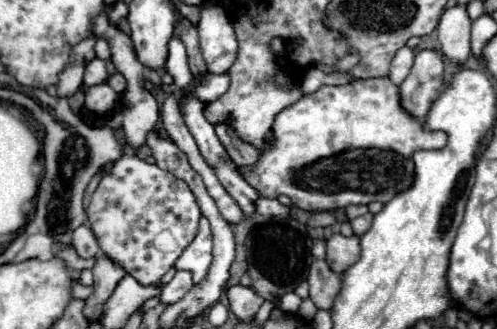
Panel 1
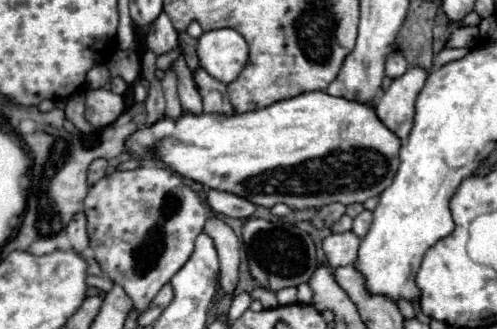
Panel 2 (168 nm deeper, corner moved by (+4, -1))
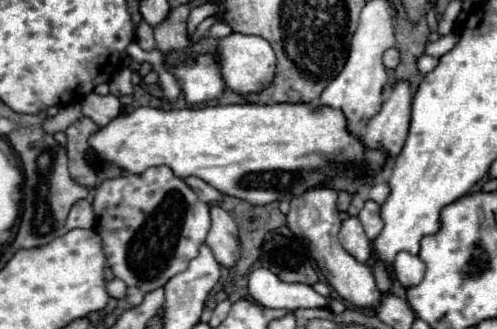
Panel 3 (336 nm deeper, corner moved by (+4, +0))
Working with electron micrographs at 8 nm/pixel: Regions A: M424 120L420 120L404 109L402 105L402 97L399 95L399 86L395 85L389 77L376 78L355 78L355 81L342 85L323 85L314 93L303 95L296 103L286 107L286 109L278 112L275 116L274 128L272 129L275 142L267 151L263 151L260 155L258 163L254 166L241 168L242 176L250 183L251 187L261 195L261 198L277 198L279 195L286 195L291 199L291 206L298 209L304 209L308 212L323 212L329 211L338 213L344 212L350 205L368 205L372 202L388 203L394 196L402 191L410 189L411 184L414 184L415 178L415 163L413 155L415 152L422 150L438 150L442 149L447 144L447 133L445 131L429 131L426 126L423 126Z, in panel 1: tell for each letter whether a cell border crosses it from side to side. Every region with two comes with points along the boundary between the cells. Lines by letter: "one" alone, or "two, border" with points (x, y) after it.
A: one

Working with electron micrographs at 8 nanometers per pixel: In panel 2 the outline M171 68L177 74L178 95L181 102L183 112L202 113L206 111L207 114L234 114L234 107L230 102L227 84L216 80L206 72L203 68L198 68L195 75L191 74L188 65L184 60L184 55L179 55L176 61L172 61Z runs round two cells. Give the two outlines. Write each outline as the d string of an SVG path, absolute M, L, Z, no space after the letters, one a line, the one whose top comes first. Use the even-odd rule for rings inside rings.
M183 54L179 55L176 61L172 61L171 68L177 74L178 95L183 112L202 113L202 98L195 85L194 75L188 69Z
M198 68L193 77L197 90L203 102L203 111L207 114L234 114L234 107L230 102L227 84L216 80L203 68Z

